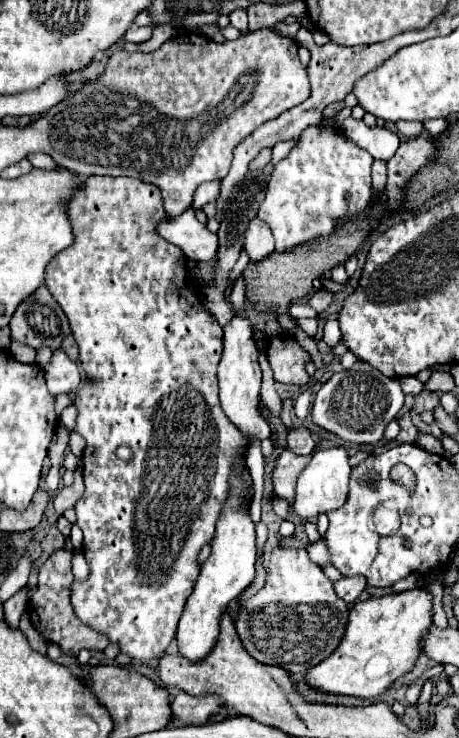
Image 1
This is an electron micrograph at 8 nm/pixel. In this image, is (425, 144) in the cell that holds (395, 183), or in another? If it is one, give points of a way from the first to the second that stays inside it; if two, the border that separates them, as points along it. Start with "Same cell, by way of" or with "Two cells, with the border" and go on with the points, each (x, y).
Same cell, by way of (401, 180)

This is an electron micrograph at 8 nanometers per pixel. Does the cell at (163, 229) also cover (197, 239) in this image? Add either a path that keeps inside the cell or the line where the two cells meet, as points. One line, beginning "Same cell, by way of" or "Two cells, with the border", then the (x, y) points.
Same cell, by way of (180, 237)

